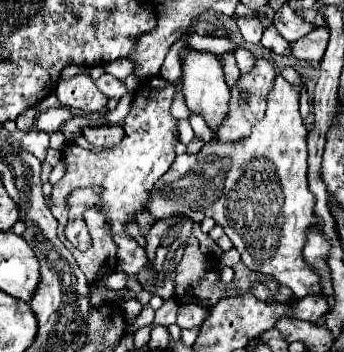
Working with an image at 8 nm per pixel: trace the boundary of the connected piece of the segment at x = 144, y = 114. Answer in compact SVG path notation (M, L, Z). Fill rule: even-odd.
M152 77L140 85L134 93L134 101L130 113L124 119L124 139L108 151L92 151L84 149L76 143L66 143L62 149L62 159L66 163L64 177L52 187L50 193L50 211L58 219L58 237L70 253L74 255L78 267L84 271L90 285L98 283L104 275L116 269L116 255L118 245L114 243L110 233L128 233L128 225L134 223L136 213L146 211L146 197L150 197L150 189L154 189L156 181L170 169L174 161L174 145L178 143L178 129L176 119L170 115L170 103L174 99L174 85L164 81L162 77ZM80 187L100 187L100 201L83 215L90 237L92 247L88 251L78 251L64 236L66 223L68 223L68 205L66 197Z

